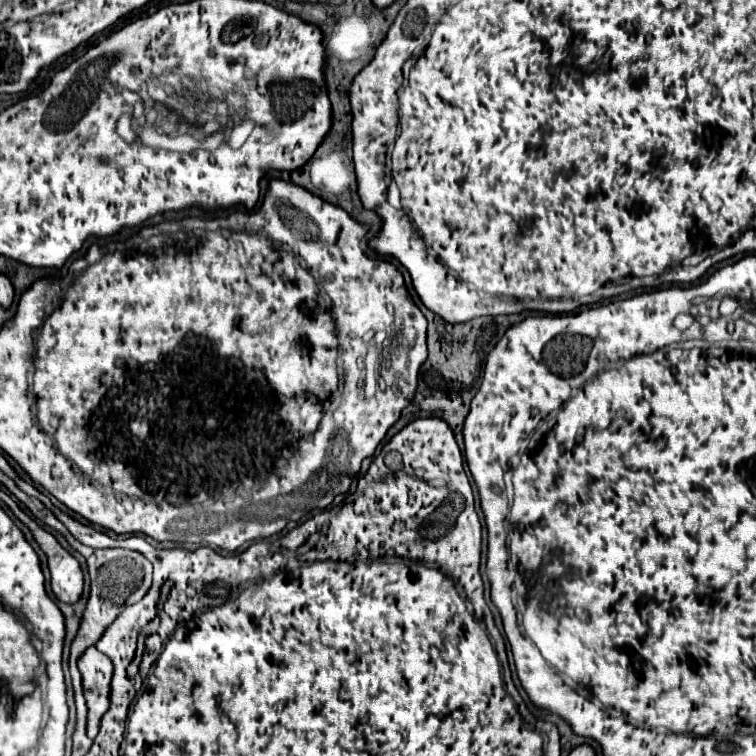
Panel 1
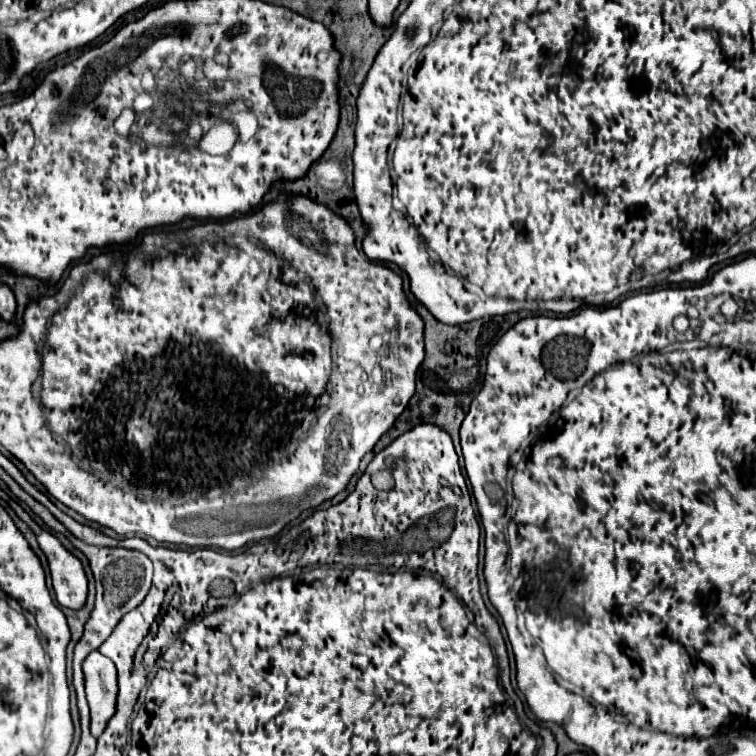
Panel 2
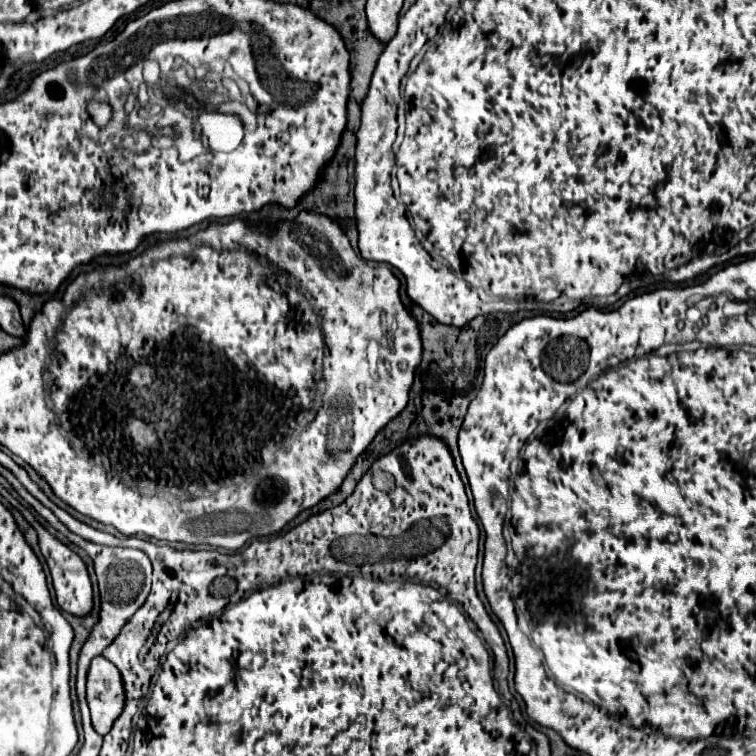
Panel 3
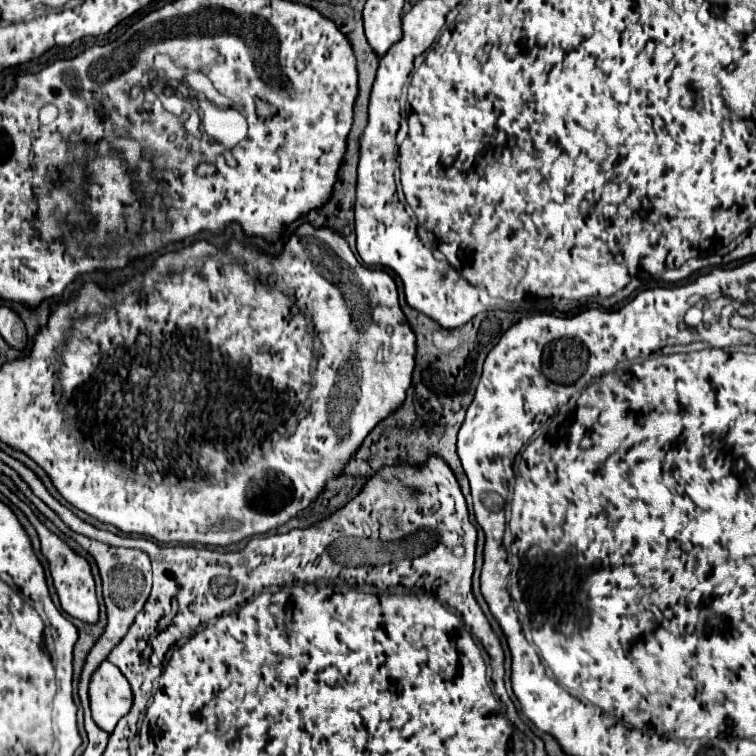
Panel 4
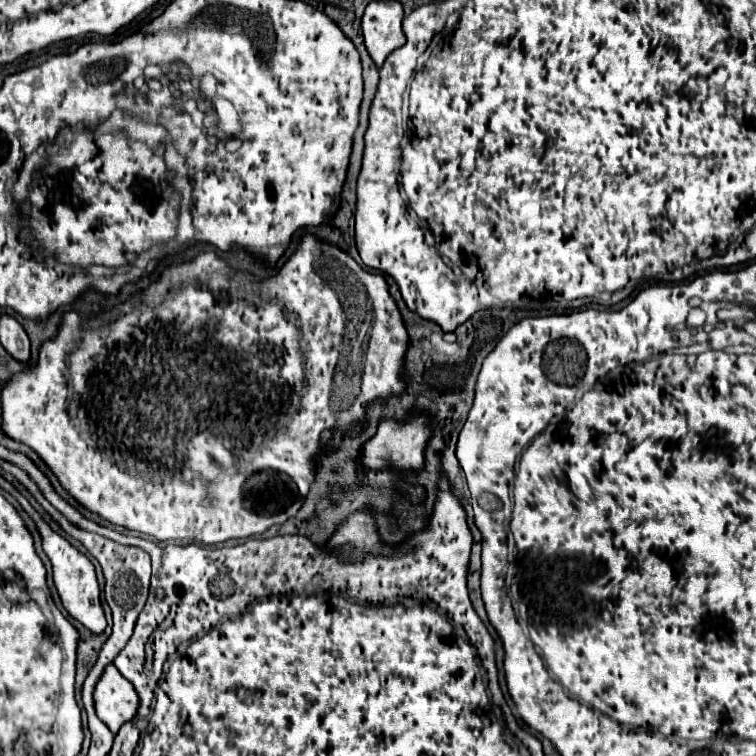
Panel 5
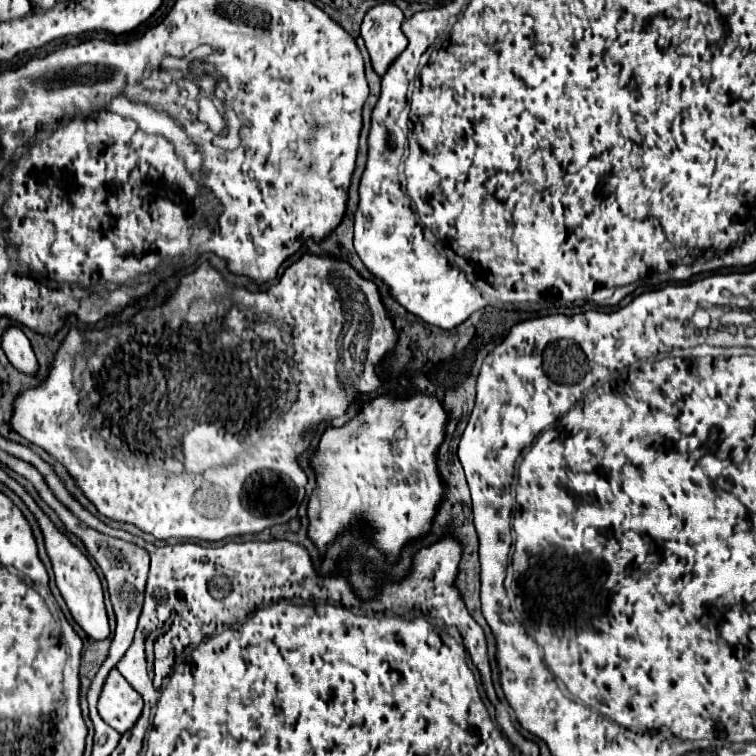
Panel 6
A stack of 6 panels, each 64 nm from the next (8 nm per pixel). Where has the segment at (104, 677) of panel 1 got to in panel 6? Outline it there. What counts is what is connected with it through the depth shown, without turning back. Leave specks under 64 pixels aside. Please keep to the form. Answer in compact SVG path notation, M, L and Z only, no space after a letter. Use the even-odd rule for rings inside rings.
M116 668L110 670L100 698L98 698L98 714L120 734L130 730L142 712L142 696L124 680Z

